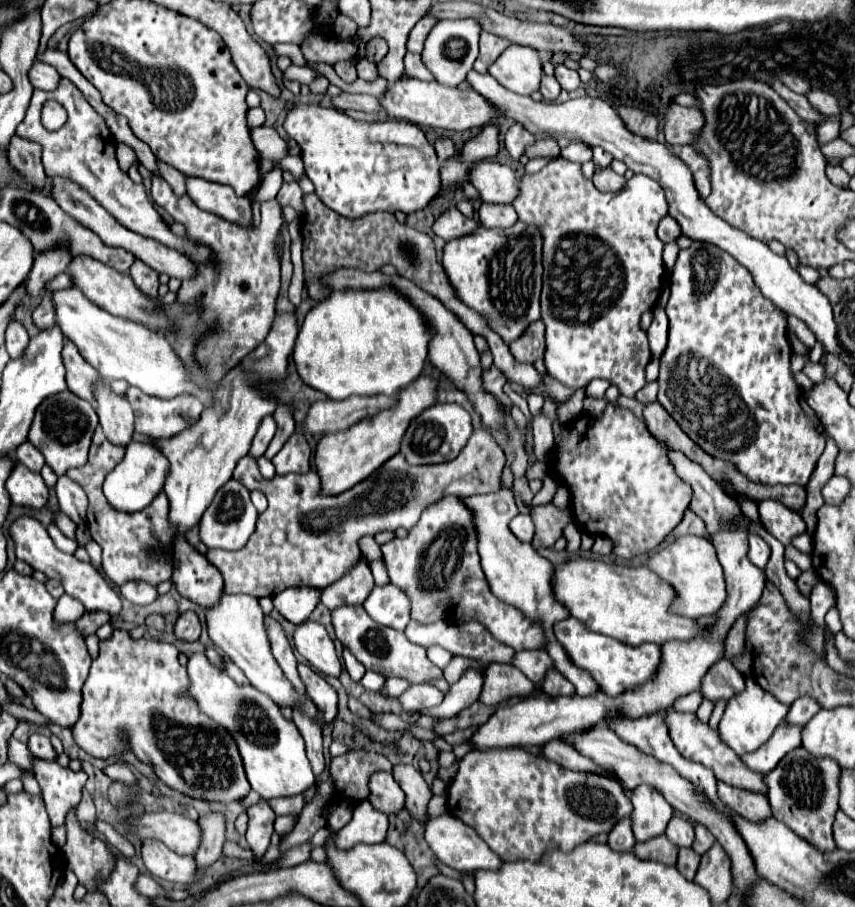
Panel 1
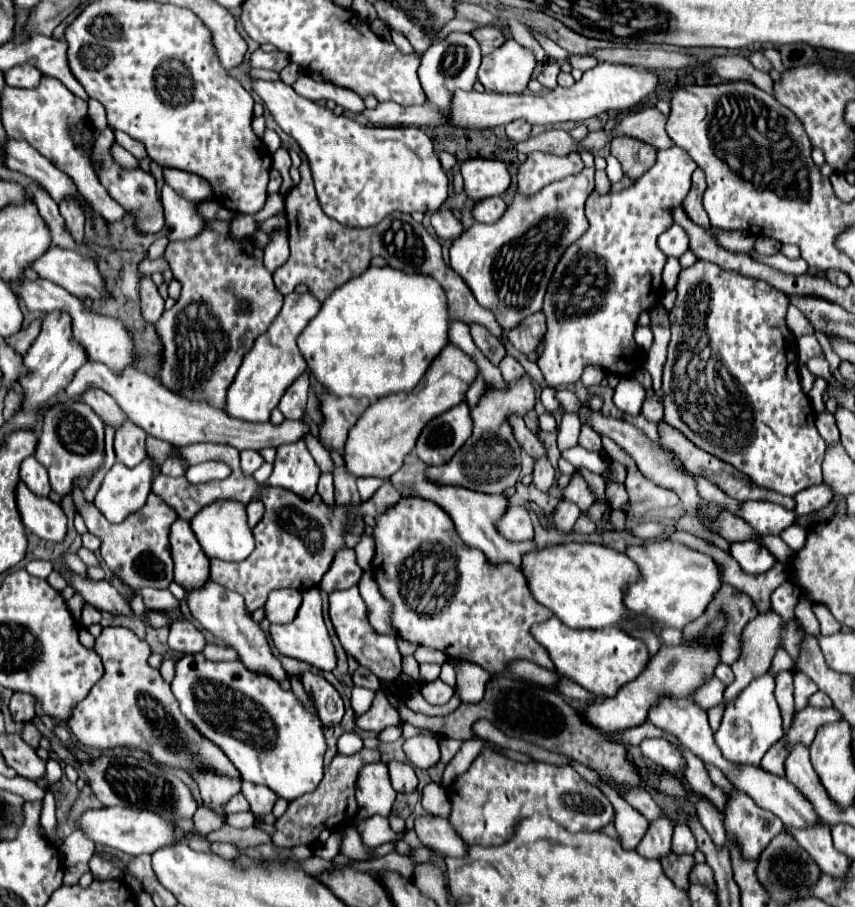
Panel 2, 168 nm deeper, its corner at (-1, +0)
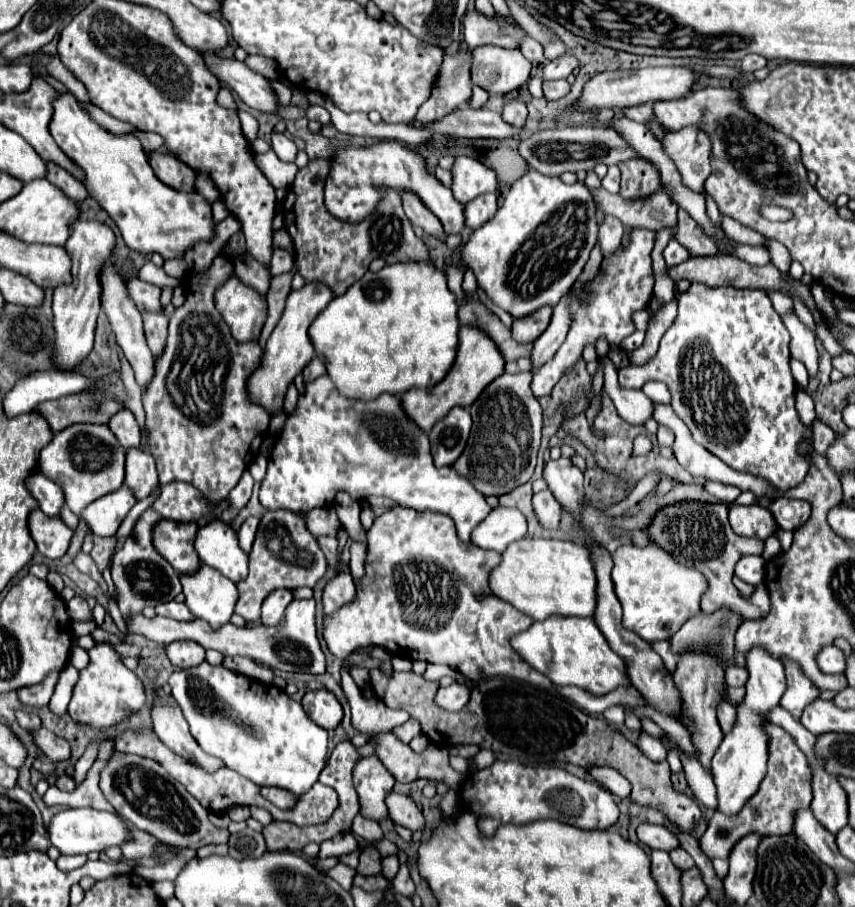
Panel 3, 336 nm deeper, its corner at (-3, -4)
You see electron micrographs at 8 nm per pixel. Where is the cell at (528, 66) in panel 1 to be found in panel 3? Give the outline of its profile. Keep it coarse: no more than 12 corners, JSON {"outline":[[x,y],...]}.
{"outline":[[473,49],[471,79],[487,93],[523,87],[533,63],[519,49]]}

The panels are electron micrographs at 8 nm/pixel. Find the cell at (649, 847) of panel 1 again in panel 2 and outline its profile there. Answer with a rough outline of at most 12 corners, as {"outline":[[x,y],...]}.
{"outline":[[667,855],[661,859],[665,875],[689,889],[693,855]]}

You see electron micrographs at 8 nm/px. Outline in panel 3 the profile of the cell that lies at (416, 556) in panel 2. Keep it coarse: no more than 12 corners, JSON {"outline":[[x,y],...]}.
{"outline":[[393,507],[367,531],[355,603],[325,617],[345,659],[377,645],[473,681],[553,683],[509,639],[501,553]]}

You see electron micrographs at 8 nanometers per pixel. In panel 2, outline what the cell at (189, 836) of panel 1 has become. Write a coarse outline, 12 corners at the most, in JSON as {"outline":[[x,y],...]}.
{"outline":[[89,809],[77,827],[95,845],[129,855],[173,843],[151,811]]}

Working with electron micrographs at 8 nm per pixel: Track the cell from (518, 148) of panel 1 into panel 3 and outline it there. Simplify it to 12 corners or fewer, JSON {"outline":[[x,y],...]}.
{"outline":[[519,101],[505,105],[503,119],[523,129],[527,107]]}

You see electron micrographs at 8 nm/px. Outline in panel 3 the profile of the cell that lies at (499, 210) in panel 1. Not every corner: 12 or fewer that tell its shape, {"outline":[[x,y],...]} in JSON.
{"outline":[[479,195],[465,205],[465,225],[479,229],[495,217],[497,195]]}

